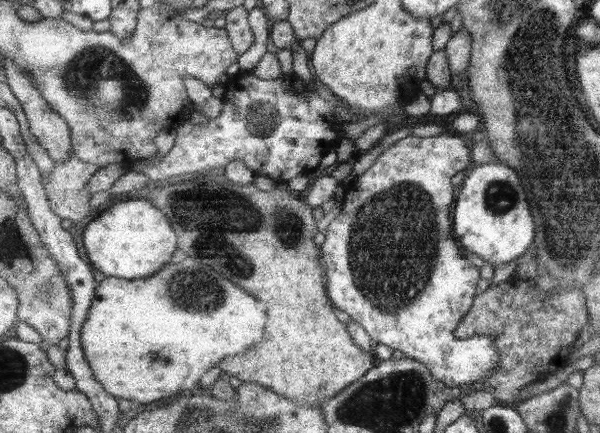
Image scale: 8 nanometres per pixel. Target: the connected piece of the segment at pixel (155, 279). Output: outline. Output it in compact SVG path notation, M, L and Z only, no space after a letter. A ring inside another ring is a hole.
M197 259L167 264L157 275L126 280L109 277L98 284L96 298L82 331L83 349L95 377L115 397L139 403L155 403L193 389L209 369L263 341L269 315L267 305L245 289L215 273Z

